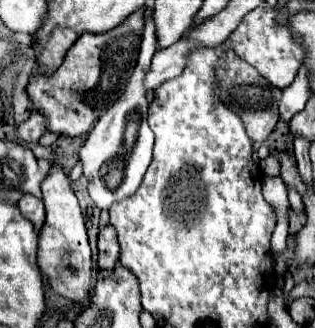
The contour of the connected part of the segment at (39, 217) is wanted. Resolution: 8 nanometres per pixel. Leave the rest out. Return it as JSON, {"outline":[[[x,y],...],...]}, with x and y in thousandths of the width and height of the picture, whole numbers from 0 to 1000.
{"outline":[[[79,591],[79,598],[54,616],[54,628],[60,628],[67,652],[73,652],[86,671],[98,671],[105,689],[111,689],[111,701],[124,707],[130,689],[137,689],[137,677],[143,677],[143,634],[137,634],[137,616],[130,616],[124,604],[98,598],[98,591]]]}

